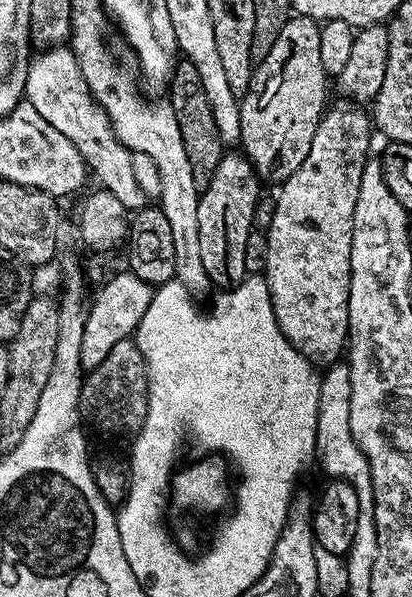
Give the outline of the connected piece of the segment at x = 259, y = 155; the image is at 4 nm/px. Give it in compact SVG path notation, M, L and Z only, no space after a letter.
M290 16L279 37L261 65L253 71L249 91L240 98L241 140L244 156L253 164L262 182L283 183L311 151L311 139L327 108L323 62L319 55L321 25L312 17Z

